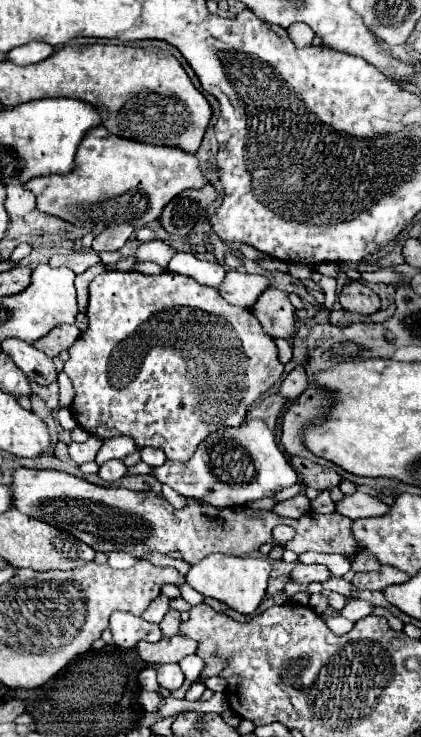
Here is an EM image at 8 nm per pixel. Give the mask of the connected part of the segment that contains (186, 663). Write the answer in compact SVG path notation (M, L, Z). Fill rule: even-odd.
M191 654L191 656L183 658L183 660L179 662L179 666L181 666L181 670L183 670L183 674L185 674L187 680L197 682L205 664L203 664L203 658L199 658L197 654Z

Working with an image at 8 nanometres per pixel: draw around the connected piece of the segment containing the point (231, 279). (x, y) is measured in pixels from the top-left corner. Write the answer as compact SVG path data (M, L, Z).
M229 270L219 294L235 306L243 306L243 308L251 308L251 304L257 302L257 298L271 288L271 282L265 280L265 276L261 274L247 274L247 272L239 272L239 270Z

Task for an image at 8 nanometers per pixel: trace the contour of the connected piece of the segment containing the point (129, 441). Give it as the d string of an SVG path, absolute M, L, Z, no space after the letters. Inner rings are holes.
M113 436L113 438L105 440L105 444L101 446L95 462L101 466L111 458L125 458L133 452L137 452L137 444L131 436Z

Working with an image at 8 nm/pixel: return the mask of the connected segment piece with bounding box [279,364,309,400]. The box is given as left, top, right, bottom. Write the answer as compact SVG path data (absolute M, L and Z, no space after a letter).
M299 364L299 366L295 366L293 372L289 372L287 378L283 380L283 384L281 384L281 388L279 388L279 394L283 394L285 398L293 400L293 398L297 398L297 396L307 388L307 384L309 384L309 382L307 382L305 368L303 368L303 364Z

